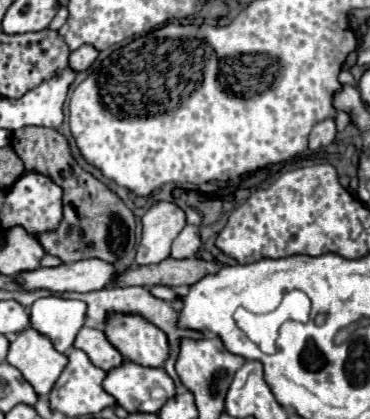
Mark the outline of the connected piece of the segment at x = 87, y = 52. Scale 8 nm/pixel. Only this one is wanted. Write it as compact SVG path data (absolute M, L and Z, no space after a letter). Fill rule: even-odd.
M81 46L79 50L75 50L75 52L71 52L71 56L69 56L69 66L75 70L75 72L81 72L81 70L87 70L93 62L95 62L95 58L99 56L99 52L93 48L93 46Z

